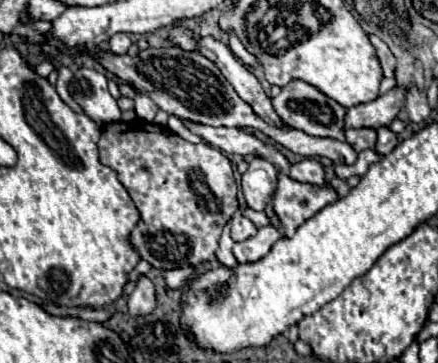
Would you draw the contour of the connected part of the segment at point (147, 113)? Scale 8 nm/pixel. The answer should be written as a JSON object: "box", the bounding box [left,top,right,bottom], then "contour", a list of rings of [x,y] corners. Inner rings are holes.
{"box":[134,93,158,123],"contour":[[[138,93],[138,97],[134,99],[134,103],[136,103],[136,115],[138,115],[140,119],[152,123],[152,119],[154,119],[154,115],[156,115],[156,111],[158,111],[156,105],[152,105],[152,99],[148,99],[148,97],[144,97],[142,93]]]}

